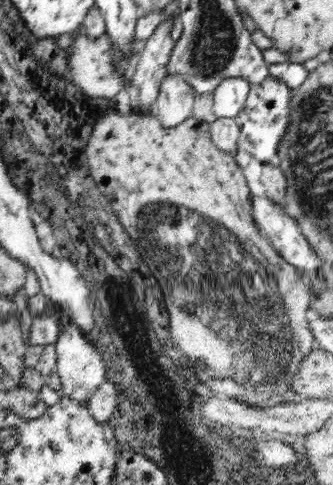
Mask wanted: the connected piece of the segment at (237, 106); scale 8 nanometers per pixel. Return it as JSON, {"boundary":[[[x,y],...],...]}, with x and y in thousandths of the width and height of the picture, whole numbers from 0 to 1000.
{"boundary":[[[700,161],[664,171],[640,194],[643,239],[652,245],[688,243],[706,247],[733,223],[751,179],[751,171],[718,161]]]}

